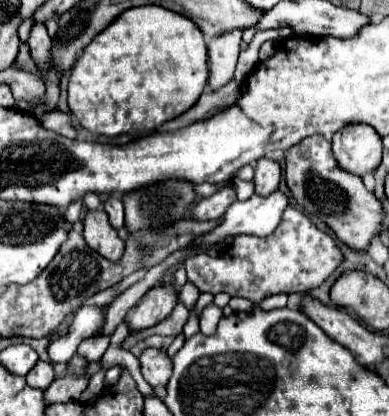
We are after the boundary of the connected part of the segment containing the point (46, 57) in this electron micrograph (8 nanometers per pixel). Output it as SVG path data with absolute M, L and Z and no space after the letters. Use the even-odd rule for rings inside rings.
M34 21L30 35L28 35L28 45L30 45L30 51L34 53L34 57L38 57L38 65L42 65L42 69L46 69L46 73L48 73L50 71L50 53L48 53L50 37L48 37L44 23Z

